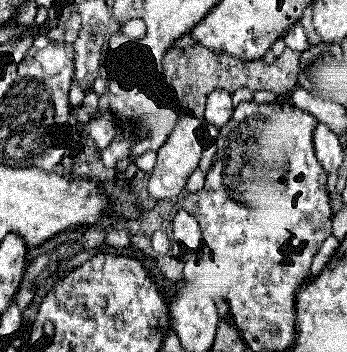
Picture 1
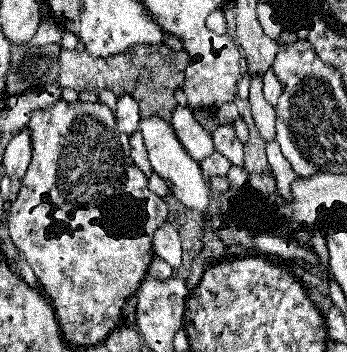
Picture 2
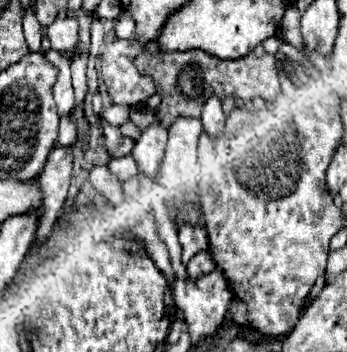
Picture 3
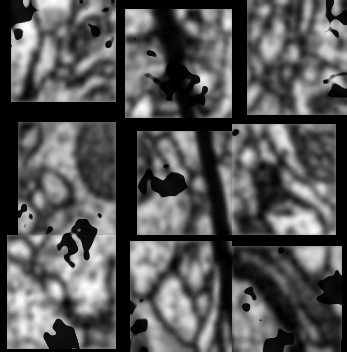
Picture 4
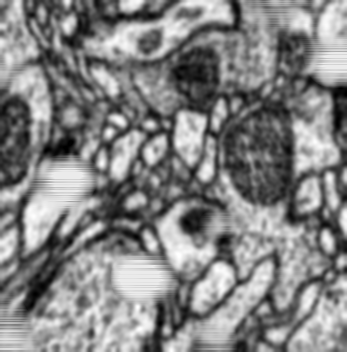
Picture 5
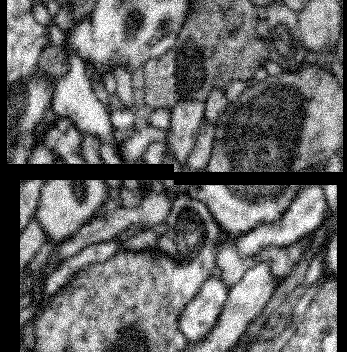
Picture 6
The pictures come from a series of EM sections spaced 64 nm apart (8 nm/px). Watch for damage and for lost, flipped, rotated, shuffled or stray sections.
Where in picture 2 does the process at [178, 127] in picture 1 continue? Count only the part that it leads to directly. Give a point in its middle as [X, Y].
[169, 163]

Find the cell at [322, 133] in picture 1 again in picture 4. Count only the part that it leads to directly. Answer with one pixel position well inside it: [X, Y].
[56, 191]

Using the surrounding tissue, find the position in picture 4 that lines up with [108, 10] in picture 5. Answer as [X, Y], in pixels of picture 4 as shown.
[209, 13]

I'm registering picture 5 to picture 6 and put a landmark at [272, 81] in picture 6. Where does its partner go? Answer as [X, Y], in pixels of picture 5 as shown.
[273, 94]

